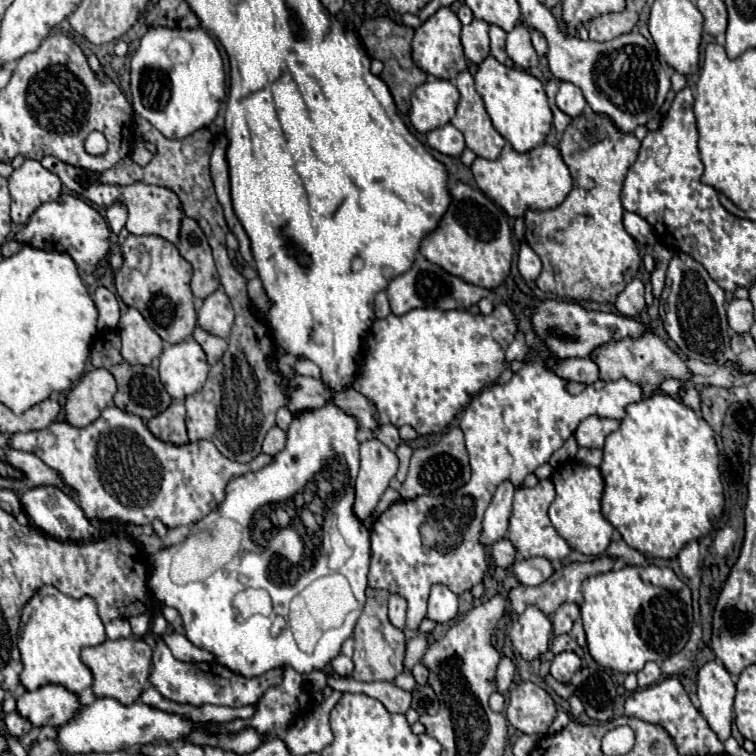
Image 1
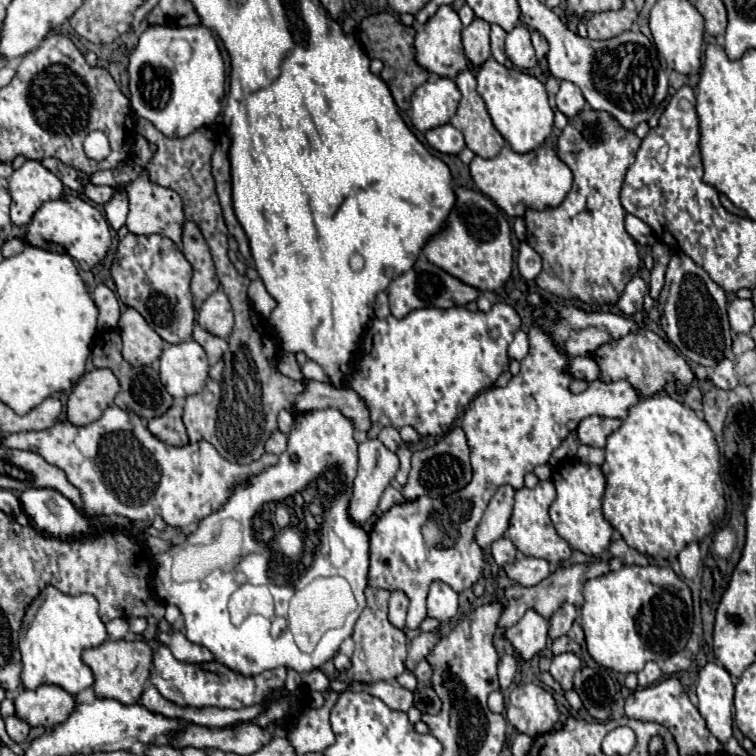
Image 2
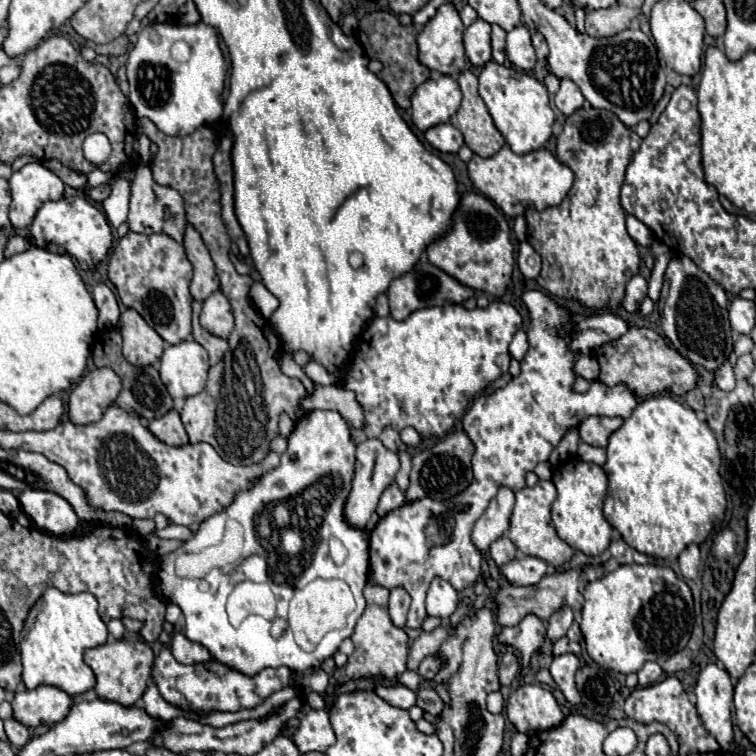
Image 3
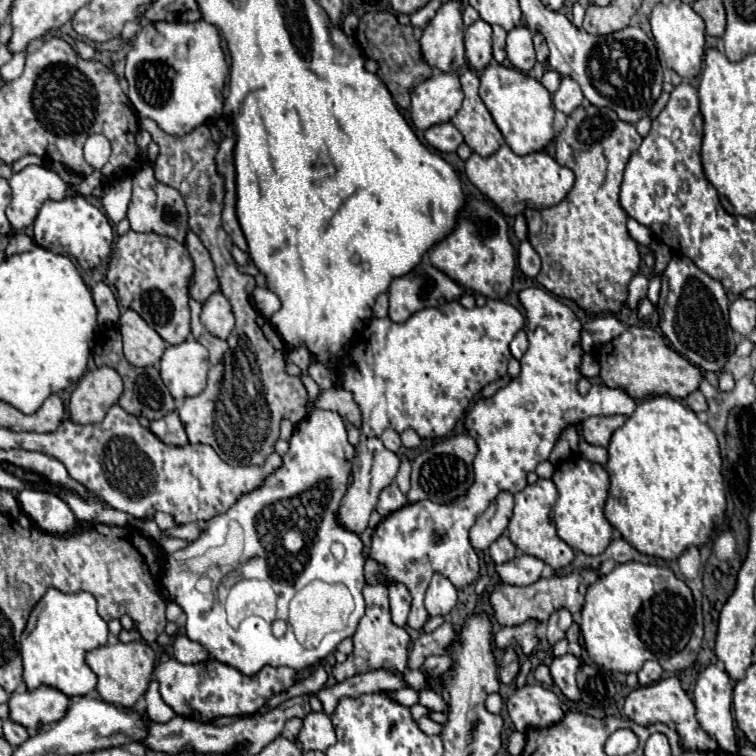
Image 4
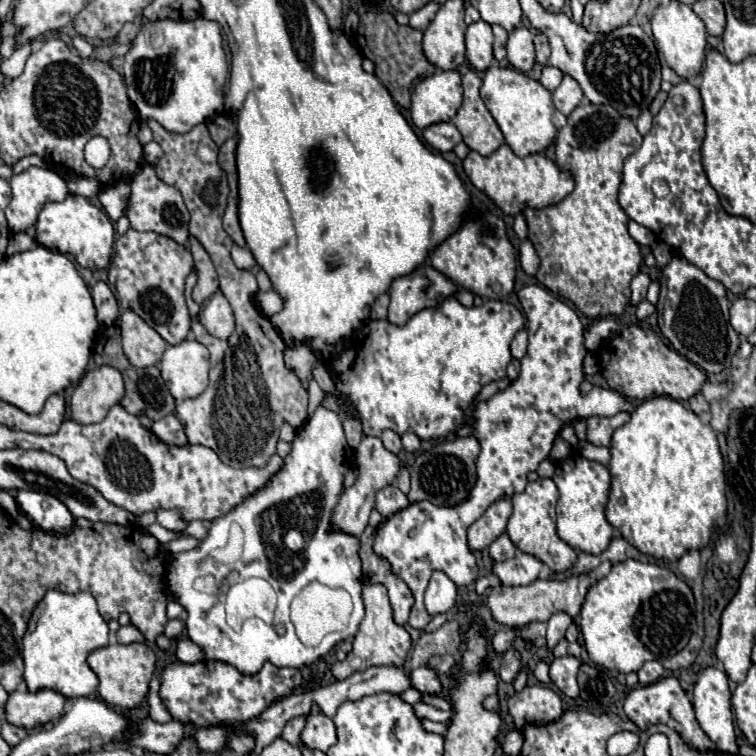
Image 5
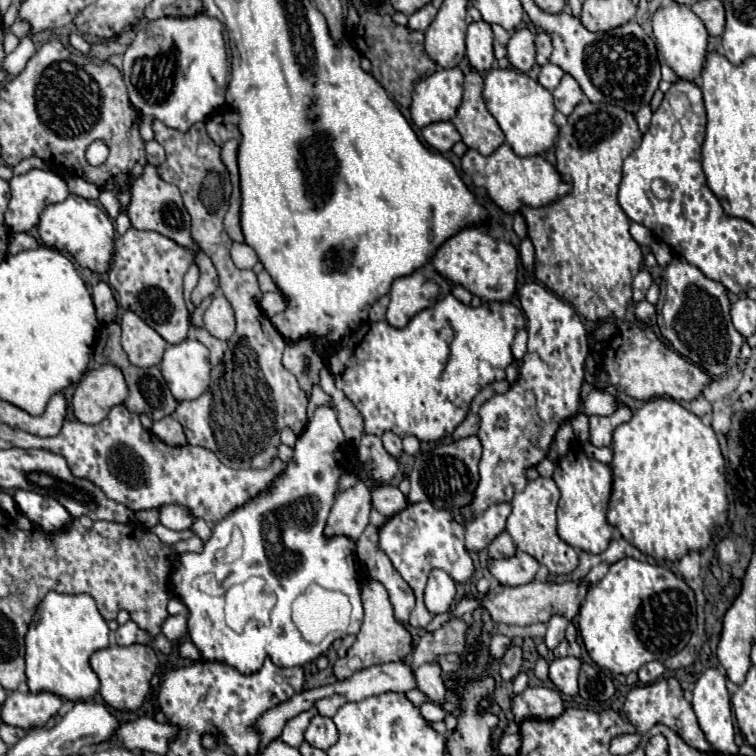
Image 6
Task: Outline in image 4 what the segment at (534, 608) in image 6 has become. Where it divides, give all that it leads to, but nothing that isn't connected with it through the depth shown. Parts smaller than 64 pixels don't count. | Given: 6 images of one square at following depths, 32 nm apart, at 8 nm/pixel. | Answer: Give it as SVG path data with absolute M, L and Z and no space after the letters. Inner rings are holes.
M572 572L568 576L552 576L552 578L540 578L536 584L530 586L508 586L508 584L500 584L494 588L494 592L490 594L490 604L494 608L494 616L498 620L500 626L518 626L524 624L526 620L538 620L538 622L548 622L550 614L566 608L572 614L580 612L582 604L584 604L584 594L580 590L580 584L584 572Z

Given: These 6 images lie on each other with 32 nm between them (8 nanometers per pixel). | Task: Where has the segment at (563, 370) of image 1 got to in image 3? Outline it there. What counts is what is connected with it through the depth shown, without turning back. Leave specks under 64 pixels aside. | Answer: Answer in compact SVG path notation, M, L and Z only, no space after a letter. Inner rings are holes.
M582 354L576 360L576 374L586 378L586 380L596 380L598 378L598 362L596 362L596 358Z

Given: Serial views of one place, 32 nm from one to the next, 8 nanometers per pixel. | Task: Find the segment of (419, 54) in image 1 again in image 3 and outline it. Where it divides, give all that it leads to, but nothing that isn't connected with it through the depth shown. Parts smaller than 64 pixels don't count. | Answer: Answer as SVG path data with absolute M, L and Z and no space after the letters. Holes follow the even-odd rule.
M452 2L442 4L418 36L420 60L424 60L424 66L440 74L458 76L458 72L466 68L462 32L464 24L456 6Z

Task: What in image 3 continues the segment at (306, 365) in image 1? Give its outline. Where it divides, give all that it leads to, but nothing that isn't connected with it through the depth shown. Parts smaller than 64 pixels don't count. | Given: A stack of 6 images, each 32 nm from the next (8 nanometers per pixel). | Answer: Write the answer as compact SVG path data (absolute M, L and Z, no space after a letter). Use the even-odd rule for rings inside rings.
M314 360L308 362L308 368L304 368L304 372L306 372L316 384L320 384L320 386L330 386L330 384L336 382L336 380L334 380L334 374L330 374L322 364L318 364L318 362L314 362Z

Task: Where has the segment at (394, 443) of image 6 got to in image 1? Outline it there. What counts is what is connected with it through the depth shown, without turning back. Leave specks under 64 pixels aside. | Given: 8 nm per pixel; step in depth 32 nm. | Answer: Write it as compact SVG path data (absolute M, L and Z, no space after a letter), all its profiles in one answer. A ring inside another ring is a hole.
M392 424L380 428L376 438L378 438L382 444L386 444L390 450L396 450L396 448L402 444L402 438L400 438L400 434L398 434L398 428L392 426Z

